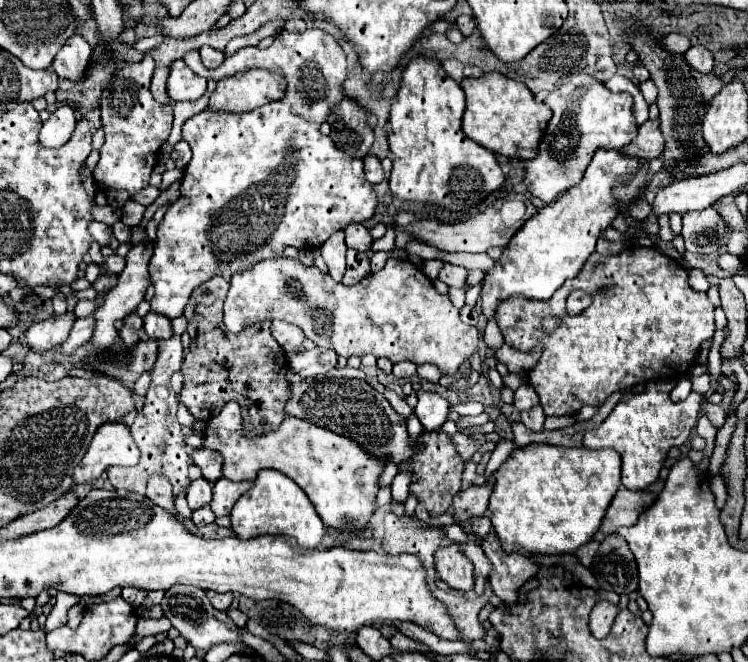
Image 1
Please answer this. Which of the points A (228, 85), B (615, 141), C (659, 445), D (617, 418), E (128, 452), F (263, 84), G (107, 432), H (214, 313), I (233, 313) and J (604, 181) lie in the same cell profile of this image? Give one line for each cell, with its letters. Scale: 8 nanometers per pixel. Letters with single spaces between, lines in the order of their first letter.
A F
B
C D
E G
H
I
J

